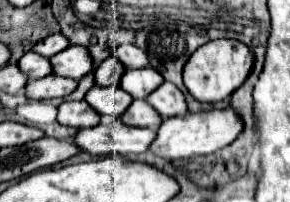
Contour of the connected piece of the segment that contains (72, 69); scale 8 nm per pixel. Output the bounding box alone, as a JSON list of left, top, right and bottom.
[49,45,93,81]

